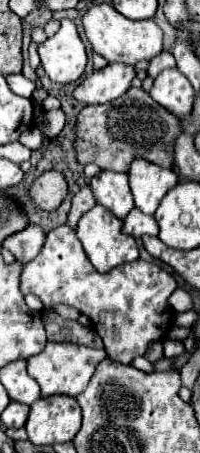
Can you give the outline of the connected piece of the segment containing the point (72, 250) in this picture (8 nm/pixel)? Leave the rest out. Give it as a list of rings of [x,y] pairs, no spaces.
[[[70,225],[52,229],[40,255],[26,265],[20,275],[20,291],[24,295],[34,293],[40,297],[46,309],[64,303],[92,319],[96,333],[104,341],[106,355],[124,365],[142,357],[150,343],[166,337],[174,321],[168,297],[176,287],[176,279],[168,271],[142,259],[120,265],[108,273],[98,273],[88,261],[80,241],[76,239],[76,231]]]

